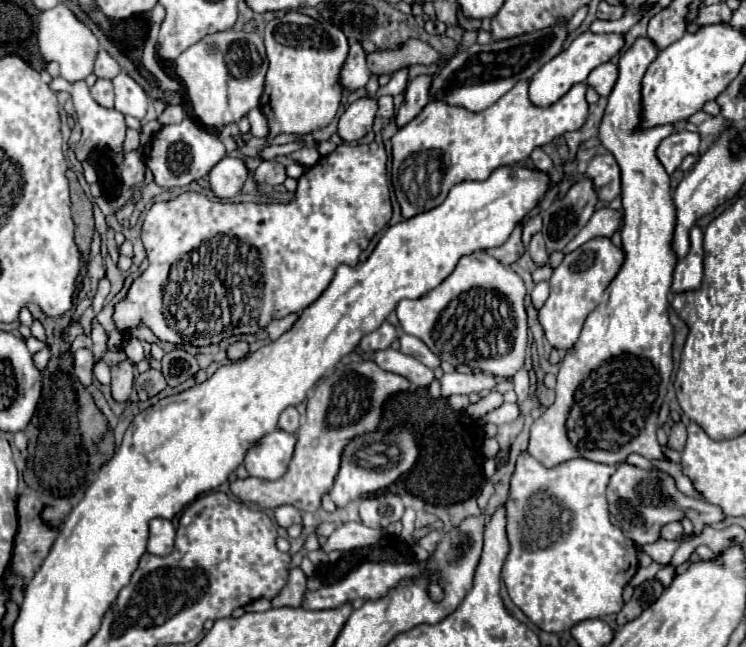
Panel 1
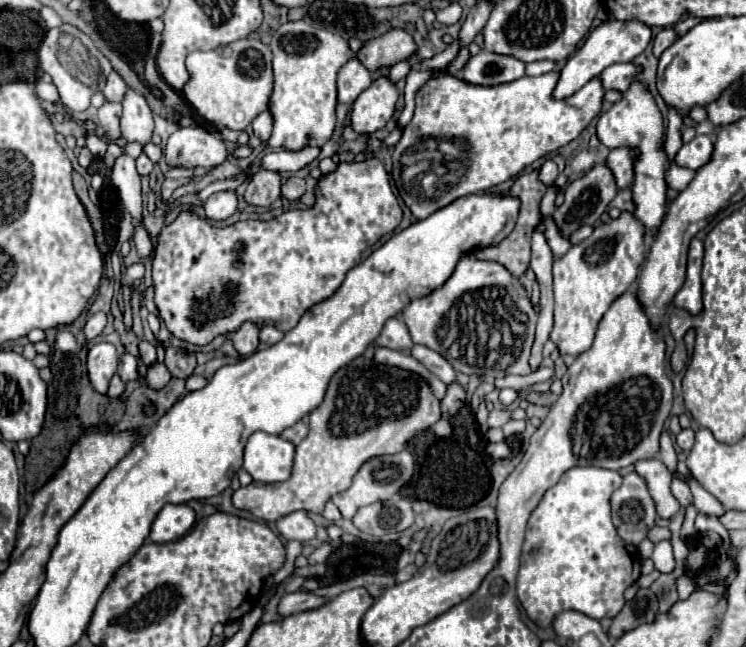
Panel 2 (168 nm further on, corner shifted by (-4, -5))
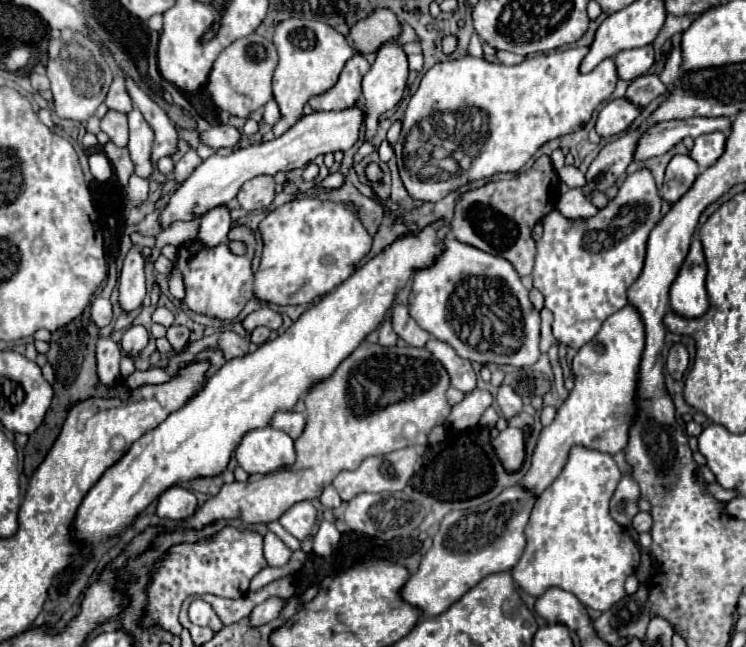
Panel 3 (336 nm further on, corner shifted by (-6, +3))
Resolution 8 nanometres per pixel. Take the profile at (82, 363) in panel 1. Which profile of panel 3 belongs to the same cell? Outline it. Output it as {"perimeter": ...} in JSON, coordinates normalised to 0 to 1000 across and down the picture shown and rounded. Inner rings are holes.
{"perimeter":[[[135,522],[130,529],[130,578],[138,594],[151,594],[160,587],[160,556],[160,535],[149,522]]]}

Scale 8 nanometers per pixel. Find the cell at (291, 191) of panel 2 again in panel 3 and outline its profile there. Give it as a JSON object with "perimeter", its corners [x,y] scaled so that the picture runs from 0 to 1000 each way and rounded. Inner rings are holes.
{"perimeter":[[[449,266],[445,269],[441,269],[438,275],[428,284],[430,291],[436,291],[436,294],[446,294],[446,292],[454,292],[461,283],[461,272],[456,266]]]}

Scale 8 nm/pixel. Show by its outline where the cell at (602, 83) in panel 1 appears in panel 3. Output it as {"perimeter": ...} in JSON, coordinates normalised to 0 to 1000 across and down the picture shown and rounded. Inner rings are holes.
{"perimeter":[[[862,71],[862,74],[846,74],[846,77],[835,77],[824,87],[824,99],[827,99],[827,111],[830,121],[835,124],[851,124],[862,114],[870,111],[870,105],[878,96],[878,77],[875,71]]]}

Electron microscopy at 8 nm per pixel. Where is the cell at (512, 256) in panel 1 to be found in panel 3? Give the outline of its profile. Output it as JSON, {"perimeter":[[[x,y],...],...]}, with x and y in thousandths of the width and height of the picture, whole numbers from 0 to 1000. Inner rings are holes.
{"perimeter":[[[723,241],[712,260],[696,266],[685,278],[661,278],[645,291],[618,300],[610,312],[605,362],[623,377],[682,402],[696,427],[706,427],[712,423],[717,402],[717,371],[712,368],[714,349],[747,318],[747,287],[749,272],[739,244]]]}

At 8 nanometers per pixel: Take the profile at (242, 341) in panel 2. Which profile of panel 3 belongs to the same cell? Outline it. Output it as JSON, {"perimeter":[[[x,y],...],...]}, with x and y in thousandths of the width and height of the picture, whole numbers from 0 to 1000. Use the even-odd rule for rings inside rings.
{"perimeter":[[[347,476],[326,495],[326,504],[331,507],[331,513],[336,513],[345,504],[358,504],[363,510],[371,510],[377,501],[379,501],[379,488],[366,476]]]}

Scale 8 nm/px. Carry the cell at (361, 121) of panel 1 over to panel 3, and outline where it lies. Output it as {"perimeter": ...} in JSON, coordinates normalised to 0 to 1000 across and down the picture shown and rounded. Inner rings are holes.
{"perimeter":[[[529,62],[516,65],[505,77],[505,90],[503,90],[497,108],[487,121],[487,148],[489,148],[489,176],[492,176],[492,185],[489,185],[492,216],[500,213],[500,201],[505,195],[508,179],[513,173],[529,167],[532,158],[538,155],[543,130],[546,130],[546,117],[548,117],[548,102],[546,102],[546,83],[543,83],[543,77]]]}

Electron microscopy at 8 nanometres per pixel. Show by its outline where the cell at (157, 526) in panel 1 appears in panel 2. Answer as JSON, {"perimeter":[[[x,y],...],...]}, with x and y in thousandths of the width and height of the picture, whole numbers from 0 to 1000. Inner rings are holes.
{"perimeter":[[[224,779],[218,788],[210,794],[200,835],[208,841],[227,841],[240,835],[243,828],[251,825],[251,819],[261,810],[261,791],[251,779]]]}

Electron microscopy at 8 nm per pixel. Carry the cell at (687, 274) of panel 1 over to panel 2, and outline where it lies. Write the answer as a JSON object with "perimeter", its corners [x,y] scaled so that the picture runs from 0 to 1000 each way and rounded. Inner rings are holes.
{"perimeter":[[[929,368],[926,383],[924,383],[921,430],[902,461],[902,470],[908,476],[918,476],[926,485],[937,485],[942,479],[942,470],[940,470],[940,457],[942,457],[940,411],[942,411],[942,374],[937,368]]]}

